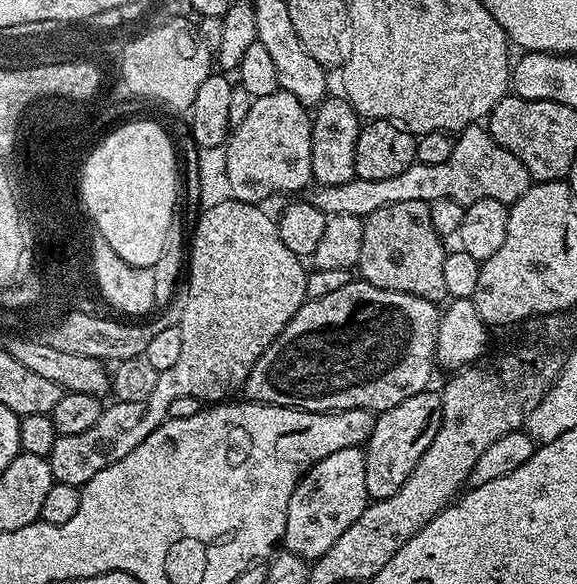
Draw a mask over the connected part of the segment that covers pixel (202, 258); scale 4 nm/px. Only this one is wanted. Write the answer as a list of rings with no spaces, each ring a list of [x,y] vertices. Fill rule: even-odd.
[[[226,200],[214,208],[203,211],[196,222],[196,231],[190,234],[190,257],[186,262],[186,282],[188,278],[188,295],[182,298],[182,320],[179,327],[182,332],[182,352],[172,367],[160,371],[158,384],[154,384],[154,392],[146,396],[146,400],[137,400],[131,404],[113,401],[105,405],[102,416],[86,432],[77,432],[75,436],[65,434],[57,437],[54,448],[47,460],[52,469],[52,477],[56,482],[70,484],[74,487],[84,486],[102,468],[109,464],[118,464],[122,456],[134,452],[154,428],[167,422],[168,409],[174,400],[182,400],[182,396],[190,396],[202,404],[219,404],[231,399],[235,392],[243,391],[246,376],[250,376],[250,368],[266,352],[266,348],[290,324],[290,320],[298,312],[298,308],[308,298],[306,280],[309,271],[304,270],[305,263],[286,244],[282,244],[280,227],[277,219],[272,218],[257,203]]]

